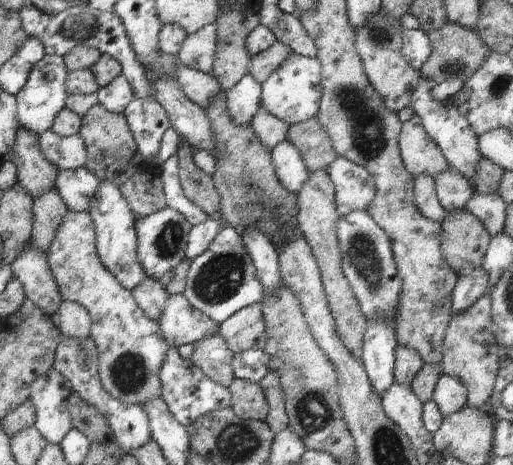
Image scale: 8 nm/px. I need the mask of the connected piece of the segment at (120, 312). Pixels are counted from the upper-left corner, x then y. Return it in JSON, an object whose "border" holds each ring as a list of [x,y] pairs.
{"border":[[[68,210],[63,215],[63,221],[59,223],[59,229],[55,231],[55,239],[51,241],[51,247],[47,249],[46,255],[62,300],[79,303],[91,317],[90,337],[99,351],[99,379],[101,379],[105,391],[111,397],[119,399],[121,403],[141,407],[143,403],[147,403],[155,397],[162,397],[159,369],[163,365],[167,349],[170,349],[170,346],[163,338],[158,323],[147,317],[145,311],[142,311],[133,299],[133,295],[119,284],[115,275],[111,275],[111,271],[107,271],[107,267],[104,267],[99,260],[96,249],[95,223],[91,215],[87,211]]]}

